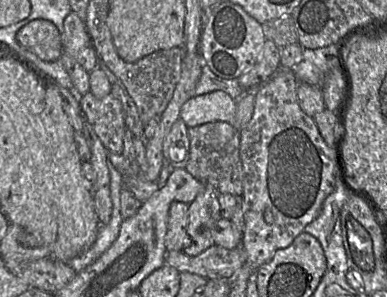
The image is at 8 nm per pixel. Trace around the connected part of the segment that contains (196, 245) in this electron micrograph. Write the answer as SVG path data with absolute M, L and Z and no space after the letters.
M204 184L201 192L188 204L188 245L182 250L185 254L196 256L214 245L211 228L223 218L219 194L212 185Z

